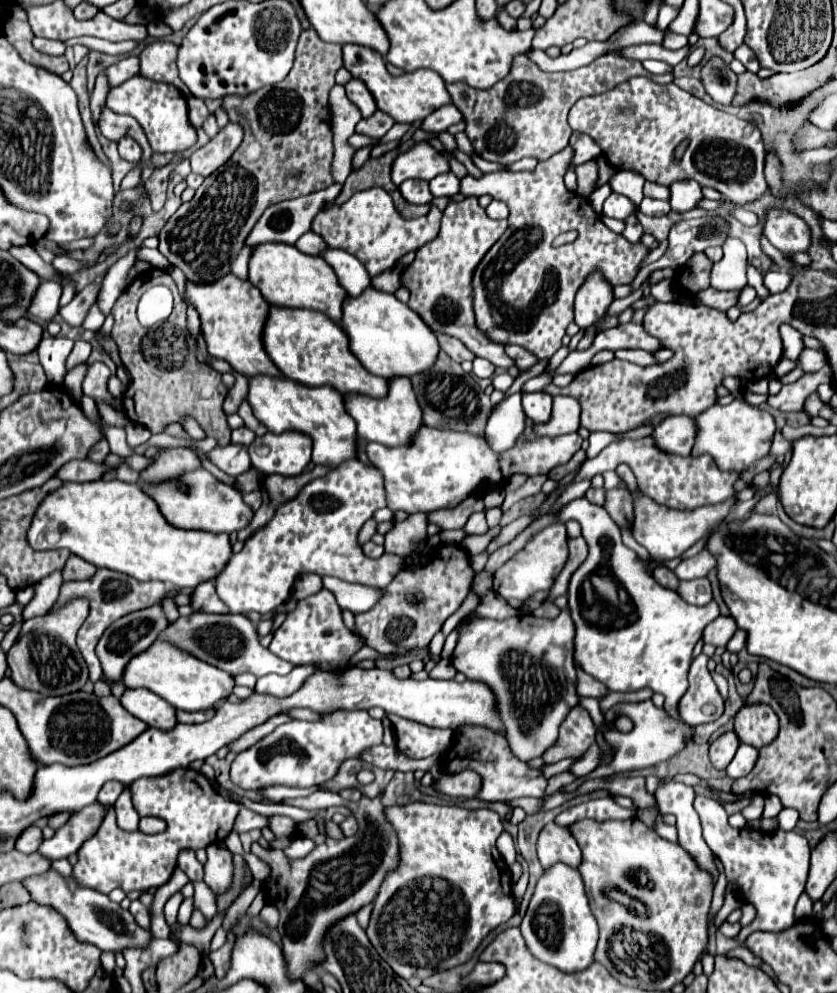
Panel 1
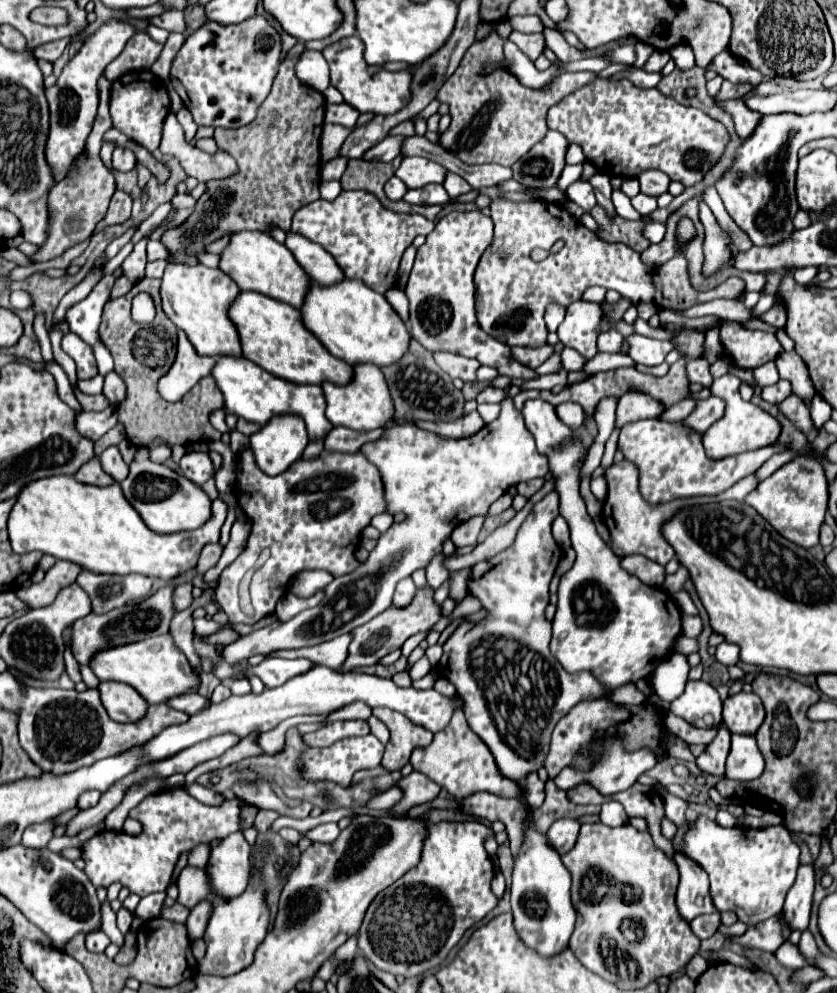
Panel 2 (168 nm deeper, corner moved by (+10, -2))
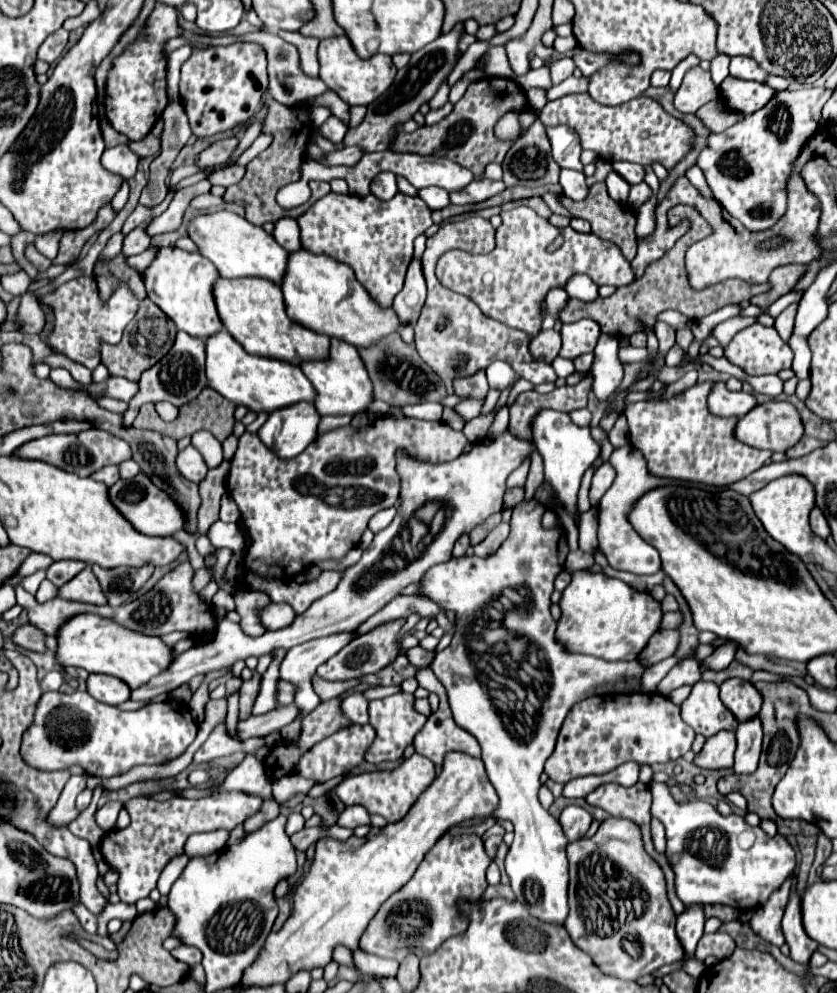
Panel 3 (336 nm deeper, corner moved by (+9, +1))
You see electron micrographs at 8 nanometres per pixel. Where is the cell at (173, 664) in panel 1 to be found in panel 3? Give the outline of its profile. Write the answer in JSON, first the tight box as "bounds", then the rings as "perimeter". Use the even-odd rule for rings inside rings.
{"bounds":[56,613,172,689],"perimeter":[[[80,613],[70,617],[60,625],[56,633],[58,649],[56,661],[62,667],[82,667],[88,673],[104,673],[122,679],[130,689],[144,685],[158,673],[162,673],[172,661],[172,649],[164,645],[158,637],[142,635],[124,625],[118,625],[112,619],[104,619],[92,613]]]}

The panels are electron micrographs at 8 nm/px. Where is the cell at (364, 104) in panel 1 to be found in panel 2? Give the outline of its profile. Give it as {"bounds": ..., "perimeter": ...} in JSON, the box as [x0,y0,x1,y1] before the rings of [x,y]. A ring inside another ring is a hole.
{"bounds":[324,102,361,128],"perimeter":[[[347,102],[341,104],[329,104],[325,107],[324,123],[339,124],[347,128],[356,125],[357,119],[361,112],[351,108]]]}

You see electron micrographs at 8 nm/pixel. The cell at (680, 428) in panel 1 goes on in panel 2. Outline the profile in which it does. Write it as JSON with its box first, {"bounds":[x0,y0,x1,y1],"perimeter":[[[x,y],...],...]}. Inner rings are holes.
{"bounds":[681,396,725,434],"perimeter":[[[711,396],[707,400],[699,400],[697,408],[681,422],[685,428],[691,428],[691,430],[703,434],[713,422],[717,422],[723,416],[723,408],[725,408],[725,404],[717,396]]]}

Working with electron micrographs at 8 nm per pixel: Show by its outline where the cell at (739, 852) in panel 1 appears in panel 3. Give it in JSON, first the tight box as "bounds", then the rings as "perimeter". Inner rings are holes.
{"bounds":[652,783,796,913],"perimeter":[[[652,783],[652,817],[660,819],[666,827],[666,857],[672,859],[672,869],[676,875],[676,895],[684,905],[692,903],[722,903],[744,913],[750,907],[760,907],[770,897],[776,887],[788,877],[796,867],[794,849],[786,837],[768,837],[760,827],[750,827],[744,817],[730,813],[720,815],[714,805],[702,799],[692,799],[686,803],[676,803],[664,783]]]}

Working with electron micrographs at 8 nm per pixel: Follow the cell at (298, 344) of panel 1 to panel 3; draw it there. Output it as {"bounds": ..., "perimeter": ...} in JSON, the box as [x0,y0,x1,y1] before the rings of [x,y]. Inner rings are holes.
{"bounds":[212,277,330,365],"perimeter":[[[220,277],[212,287],[212,295],[224,329],[248,353],[288,361],[294,365],[300,365],[302,361],[318,361],[328,357],[330,347],[328,337],[324,337],[322,333],[312,333],[312,329],[288,321],[278,283],[262,277],[242,277],[242,279]]]}

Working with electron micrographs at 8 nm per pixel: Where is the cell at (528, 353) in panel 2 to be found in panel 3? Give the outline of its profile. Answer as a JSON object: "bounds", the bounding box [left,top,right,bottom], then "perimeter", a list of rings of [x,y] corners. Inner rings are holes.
{"bounds":[530,329,560,363],"perimeter":[[[548,329],[548,331],[540,331],[532,343],[530,343],[532,355],[540,361],[548,361],[552,363],[558,357],[560,351],[560,333],[556,329]]]}

